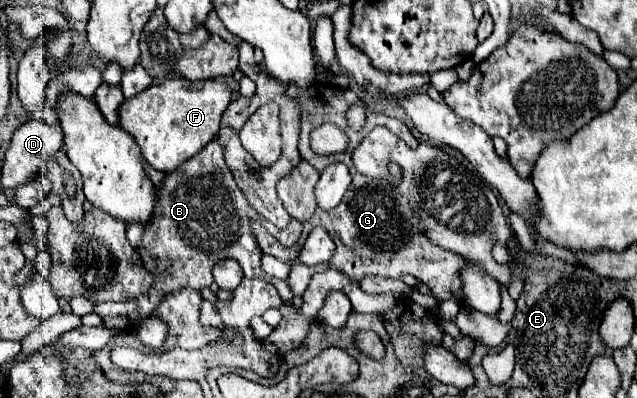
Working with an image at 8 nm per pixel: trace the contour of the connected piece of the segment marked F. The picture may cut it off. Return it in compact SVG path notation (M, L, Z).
M175 77L125 99L119 107L119 121L121 127L131 133L141 147L143 159L153 169L171 173L217 135L221 115L229 103L231 89L223 81L209 79L203 83L189 83L187 79Z

